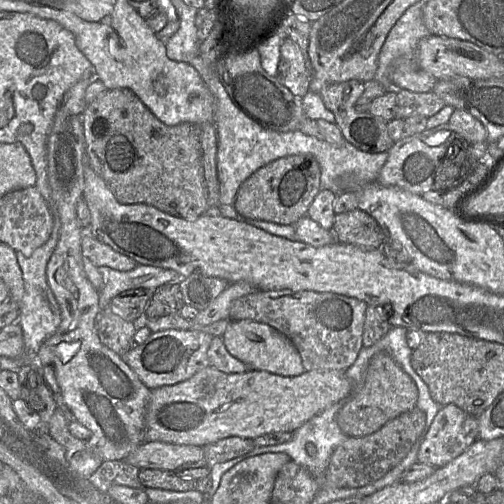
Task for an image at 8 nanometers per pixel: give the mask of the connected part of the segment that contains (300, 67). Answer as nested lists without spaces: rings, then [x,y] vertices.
[[[284,39],[280,48],[277,79],[295,96],[304,97],[309,91],[311,69],[300,47],[291,39]]]

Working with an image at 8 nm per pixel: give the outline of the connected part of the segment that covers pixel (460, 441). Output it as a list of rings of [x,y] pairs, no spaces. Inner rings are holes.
[[[456,405],[439,410],[422,441],[417,461],[441,468],[461,455],[478,439],[478,421]]]

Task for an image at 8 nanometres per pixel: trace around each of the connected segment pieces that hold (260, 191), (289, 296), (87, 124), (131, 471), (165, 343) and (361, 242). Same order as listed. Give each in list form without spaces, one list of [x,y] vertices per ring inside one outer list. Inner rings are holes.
[[[310,154],[279,158],[259,168],[239,187],[234,207],[241,219],[262,220],[280,225],[295,224],[307,215],[309,207],[321,190],[321,170]]]
[[[291,289],[255,291],[232,302],[228,319],[248,319],[275,328],[295,345],[306,371],[346,371],[363,347],[367,307],[364,301],[331,292]]]
[[[129,89],[106,90],[81,115],[87,165],[99,175],[121,204],[148,204],[172,216],[194,219],[211,212],[202,167],[200,126],[167,126]]]
[[[124,460],[105,461],[89,479],[95,488],[104,493],[108,493],[113,485],[141,488],[139,471]]]
[[[163,330],[151,333],[144,343],[122,357],[140,381],[152,390],[183,382],[208,367],[207,352],[212,339],[212,335],[198,330]]]
[[[359,208],[335,214],[333,232],[336,242],[365,249],[381,249],[385,234],[378,222]]]

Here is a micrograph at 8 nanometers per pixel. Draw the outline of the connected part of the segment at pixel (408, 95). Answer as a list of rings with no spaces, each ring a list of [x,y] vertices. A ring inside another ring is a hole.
[[[400,89],[397,93],[395,118],[406,119],[413,115],[429,118],[438,113],[445,105],[445,102],[433,91],[419,93]]]

